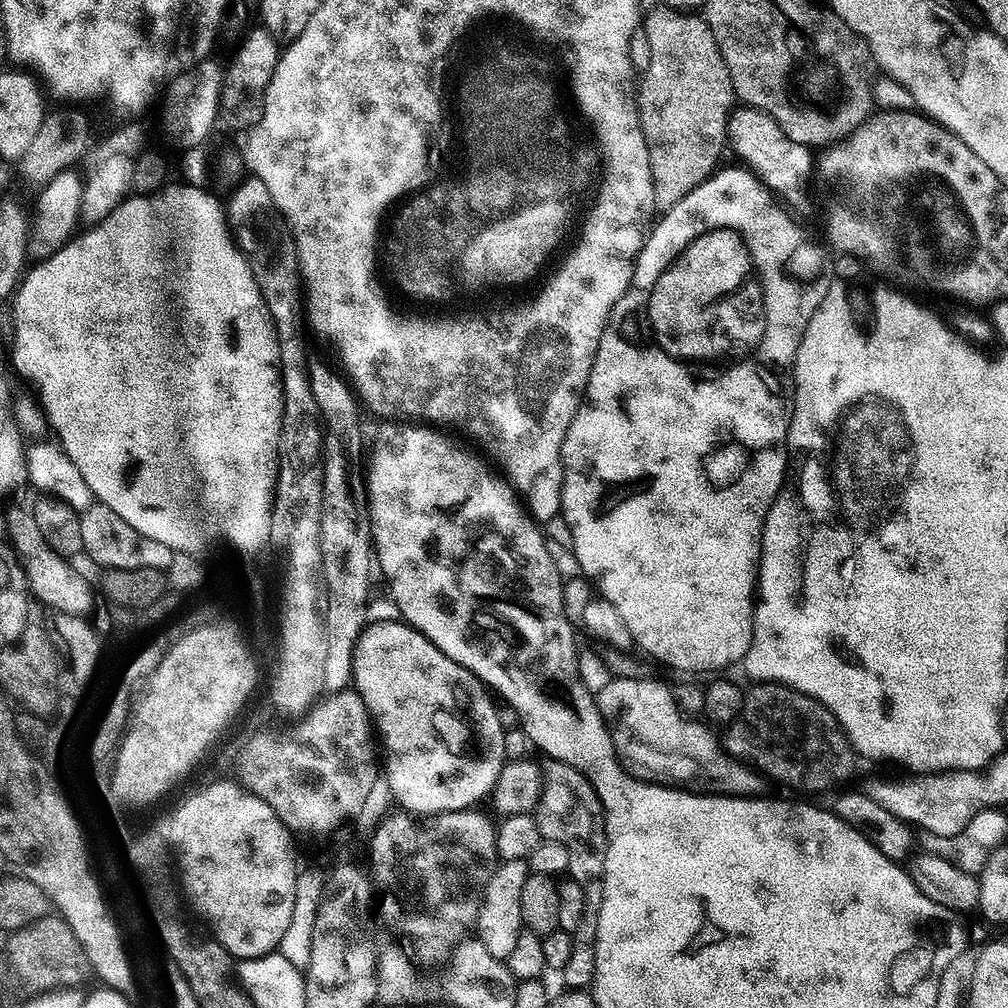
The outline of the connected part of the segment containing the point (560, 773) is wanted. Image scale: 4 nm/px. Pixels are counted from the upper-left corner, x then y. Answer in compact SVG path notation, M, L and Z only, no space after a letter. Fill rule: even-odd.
M549 759L543 765L543 769L545 784L544 798L540 802L540 807L534 813L540 827L540 835L544 840L553 840L562 846L566 846L566 850L570 854L567 875L574 882L578 882L578 886L582 886L582 890L586 894L586 906L589 910L584 916L582 926L578 926L578 930L571 932L572 949L570 950L570 958L566 961L566 966L559 969L558 976L564 979L565 989L584 990L591 985L594 978L594 970L596 969L598 912L600 911L602 898L604 897L604 863L606 862L606 846L608 845L608 839L604 833L604 807L591 782L578 770L570 767L570 765L563 764L563 762L558 760Z

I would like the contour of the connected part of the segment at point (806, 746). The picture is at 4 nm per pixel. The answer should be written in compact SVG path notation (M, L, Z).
M756 682L751 687L740 715L722 732L722 747L733 760L800 792L835 793L851 785L858 753L825 704L786 684Z

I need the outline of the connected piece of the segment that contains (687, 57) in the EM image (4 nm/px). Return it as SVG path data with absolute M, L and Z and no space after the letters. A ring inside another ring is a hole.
M657 6L649 16L647 13L647 15L643 17L642 26L646 30L646 38L650 42L650 70L646 70L639 77L638 91L635 93L636 108L640 111L642 134L646 138L646 146L650 154L650 174L654 182L654 202L656 203L657 209L667 210L673 208L678 202L682 202L682 198L686 198L686 194L690 194L690 190L697 188L703 180L708 179L713 172L717 171L718 165L721 163L721 161L719 162L720 155L723 154L724 148L726 152L726 145L728 144L728 119L734 111L736 92L732 88L730 70L726 70L726 62L718 50L714 34L710 30L710 26L703 15L683 14L675 8Z

